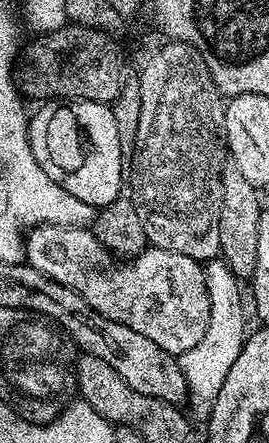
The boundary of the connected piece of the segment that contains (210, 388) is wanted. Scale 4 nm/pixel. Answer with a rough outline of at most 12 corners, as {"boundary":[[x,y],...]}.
{"boundary":[[205,263],[209,329],[178,356],[188,390],[210,405],[248,334],[240,280]]}

